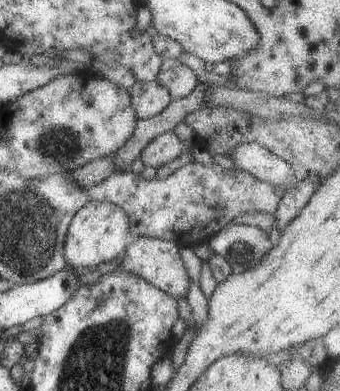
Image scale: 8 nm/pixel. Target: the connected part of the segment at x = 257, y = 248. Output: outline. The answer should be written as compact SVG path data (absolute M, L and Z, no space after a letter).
M231 224L220 229L205 243L214 254L230 263L233 274L240 274L255 264L270 250L268 232L259 226Z

